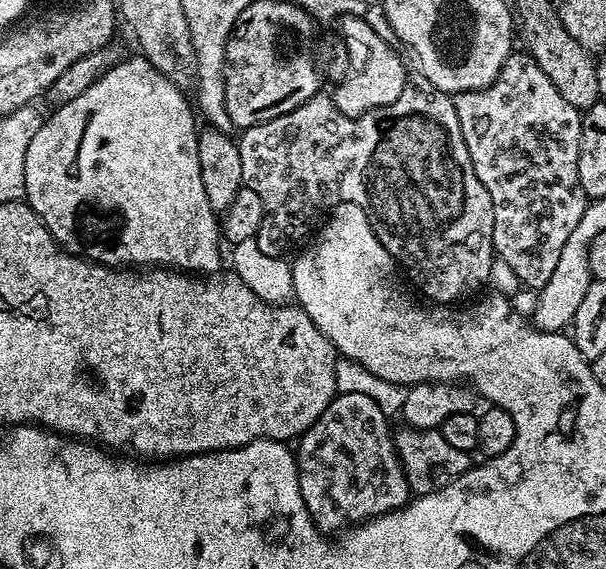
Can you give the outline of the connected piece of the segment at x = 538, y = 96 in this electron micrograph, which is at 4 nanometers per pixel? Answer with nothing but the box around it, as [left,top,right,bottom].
[453,50,587,290]

